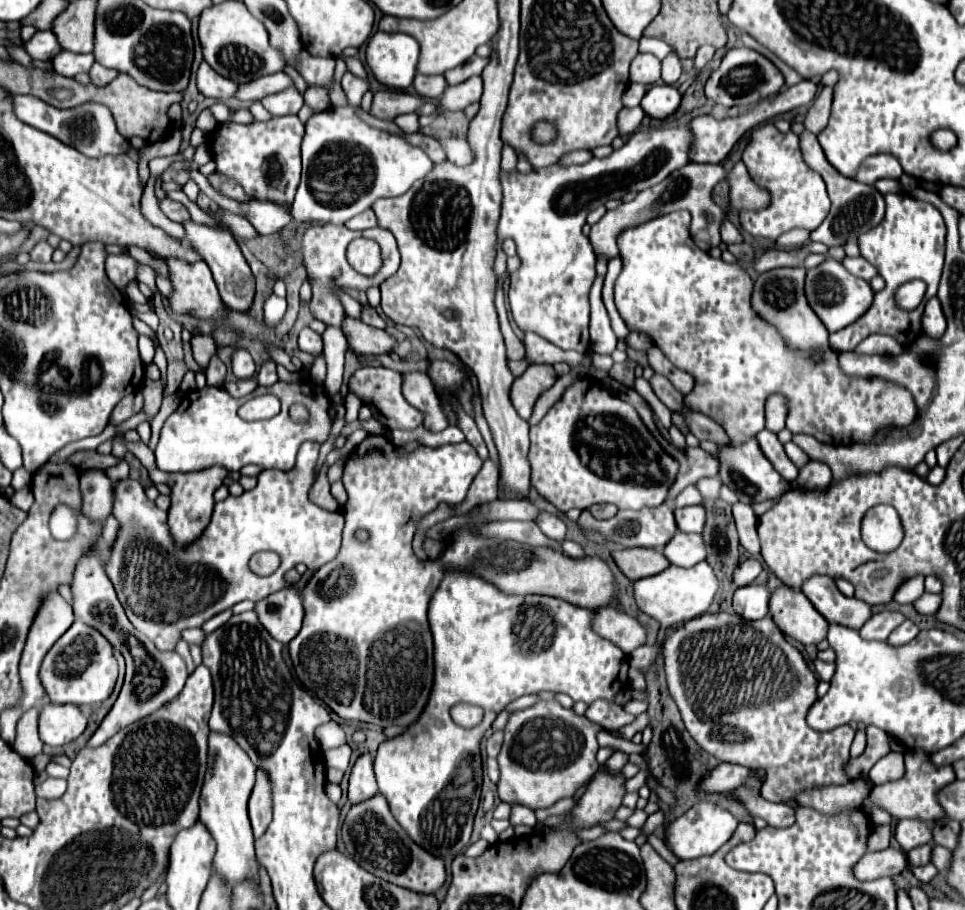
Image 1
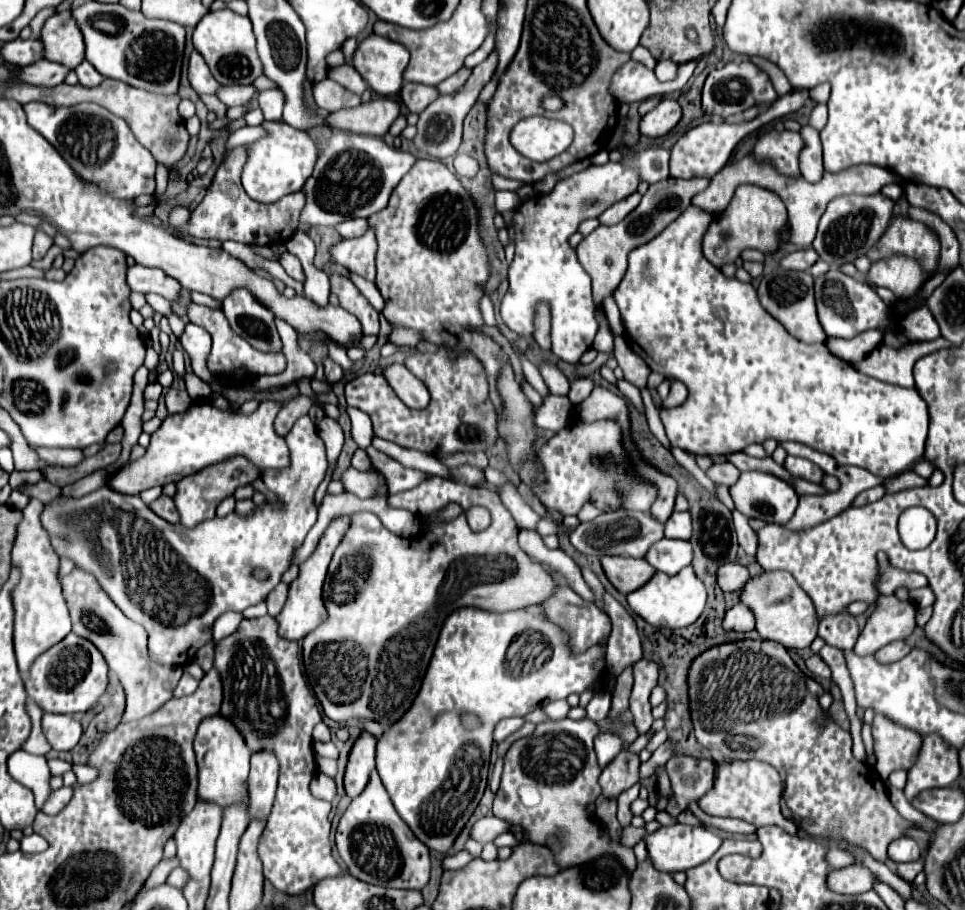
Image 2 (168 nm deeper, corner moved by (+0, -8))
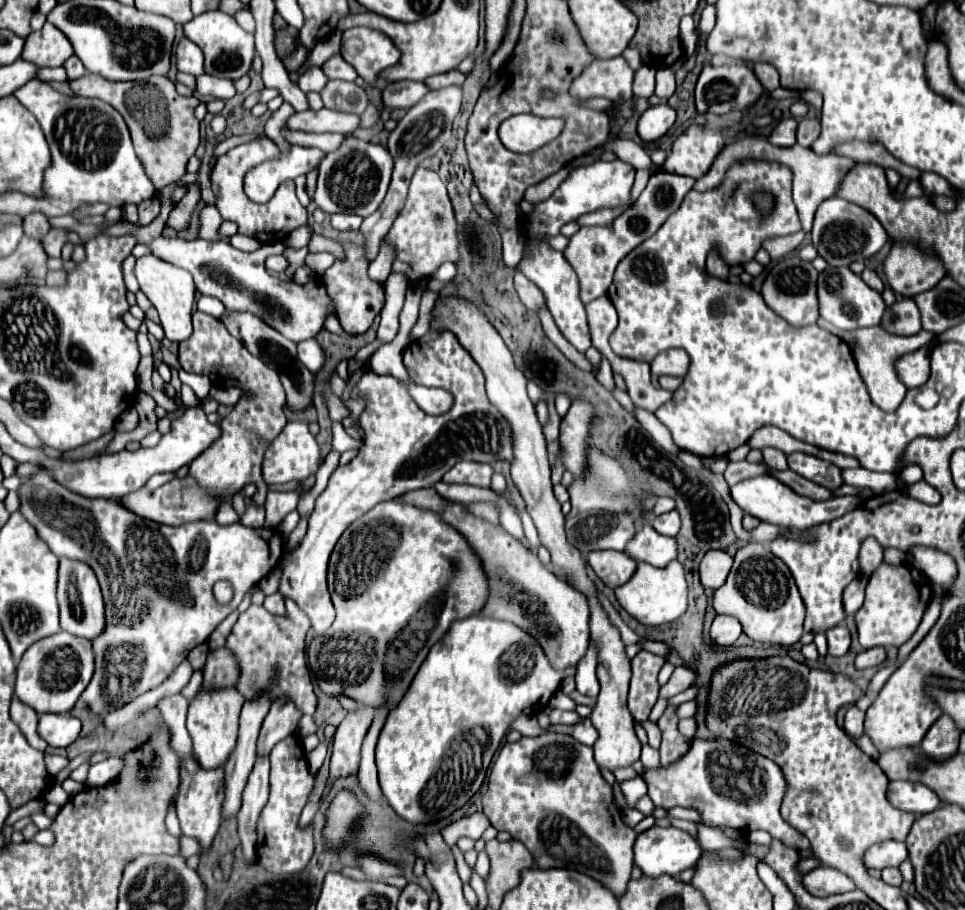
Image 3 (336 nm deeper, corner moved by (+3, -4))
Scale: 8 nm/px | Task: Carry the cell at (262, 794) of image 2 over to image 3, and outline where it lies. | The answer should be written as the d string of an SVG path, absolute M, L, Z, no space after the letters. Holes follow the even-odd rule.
M278 699L272 703L262 729L260 729L260 737L258 737L258 745L256 745L256 755L260 757L268 757L272 747L282 741L288 733L294 733L298 727L302 713L294 707L292 701L288 699Z

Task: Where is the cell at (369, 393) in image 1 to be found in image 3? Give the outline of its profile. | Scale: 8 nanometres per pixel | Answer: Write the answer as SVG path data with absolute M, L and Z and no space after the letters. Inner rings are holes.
M442 331L438 339L428 343L412 341L404 349L404 365L414 383L450 391L454 405L442 415L428 415L410 399L406 389L394 377L382 377L374 371L366 371L354 385L350 397L364 399L366 405L360 415L360 425L366 431L364 445L348 465L338 467L332 473L328 487L316 499L306 537L294 553L284 555L282 559L284 573L278 591L308 615L316 635L322 635L334 621L326 569L336 541L350 523L382 501L402 497L408 491L432 487L432 483L442 479L444 473L462 459L480 463L492 463L496 459L512 461L508 423L488 401L482 369L458 343L454 333Z

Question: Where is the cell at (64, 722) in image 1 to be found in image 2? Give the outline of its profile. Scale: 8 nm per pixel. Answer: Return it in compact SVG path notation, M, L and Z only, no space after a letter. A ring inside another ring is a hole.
M43 715L43 731L55 751L71 751L81 737L81 723L71 715Z

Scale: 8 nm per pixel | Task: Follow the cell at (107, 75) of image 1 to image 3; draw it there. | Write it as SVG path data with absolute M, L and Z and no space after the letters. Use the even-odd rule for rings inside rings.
M72 55L72 57L64 63L64 69L66 69L70 81L72 81L72 79L78 79L78 77L82 77L82 75L86 75L86 69L84 69L82 61L80 61L76 55Z

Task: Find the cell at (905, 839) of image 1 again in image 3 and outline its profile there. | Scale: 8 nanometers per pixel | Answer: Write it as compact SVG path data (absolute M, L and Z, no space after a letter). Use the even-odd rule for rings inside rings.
M884 841L866 851L866 867L868 869L884 869L884 867L900 867L902 861L908 859L908 847L902 841Z

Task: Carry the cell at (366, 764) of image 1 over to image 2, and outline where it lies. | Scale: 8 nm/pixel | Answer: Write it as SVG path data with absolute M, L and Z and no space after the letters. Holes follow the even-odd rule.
M361 731L361 735L355 739L349 751L349 761L345 767L343 783L351 799L357 797L365 789L365 783L369 781L369 771L373 771L373 767L376 767L376 745L375 735Z

